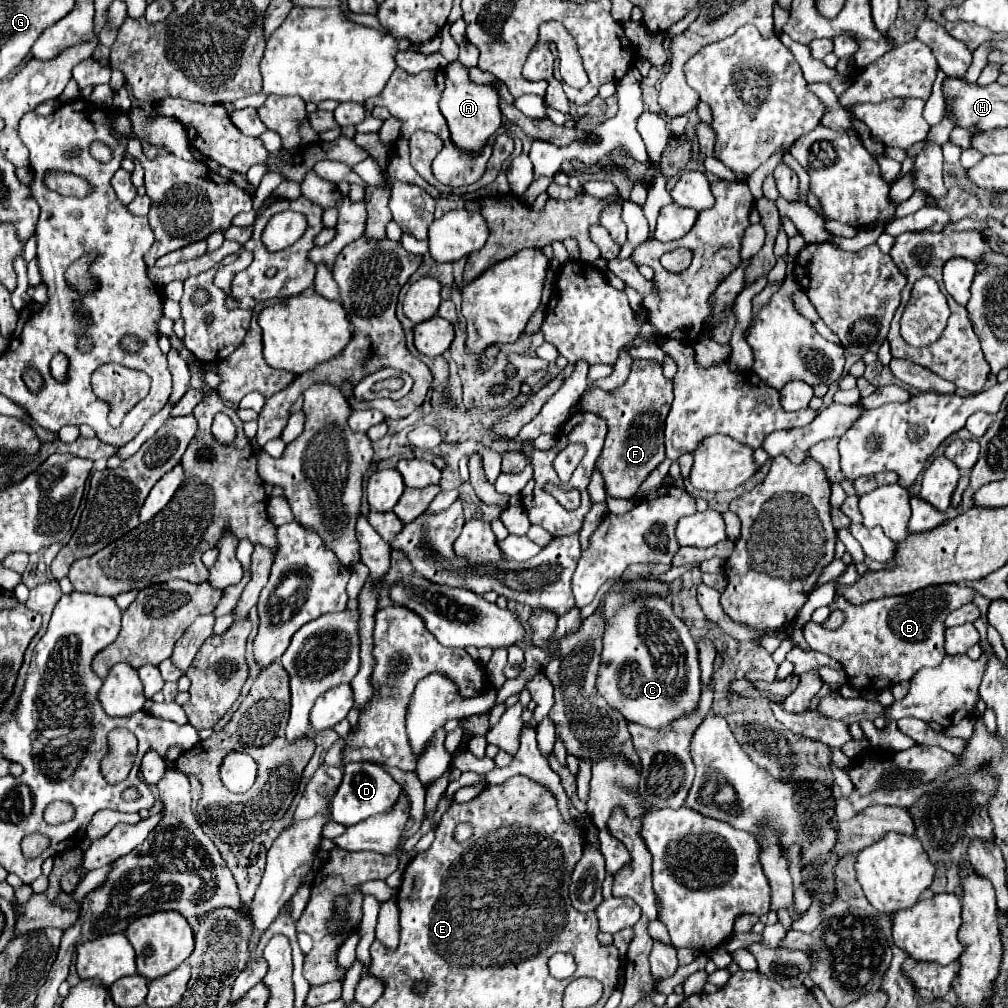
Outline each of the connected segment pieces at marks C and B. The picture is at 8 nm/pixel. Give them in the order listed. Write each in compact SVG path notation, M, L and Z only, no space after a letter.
M625 589L605 599L601 617L605 629L597 689L605 701L627 721L653 729L693 711L701 691L699 651L667 597L635 595Z
M953 583L933 585L909 595L883 597L853 605L843 597L835 597L836 609L843 611L845 623L841 629L829 631L817 623L803 627L811 649L839 661L849 677L849 685L857 691L883 691L901 681L909 681L923 667L937 667L945 657L943 621L953 609L971 603L975 589Z

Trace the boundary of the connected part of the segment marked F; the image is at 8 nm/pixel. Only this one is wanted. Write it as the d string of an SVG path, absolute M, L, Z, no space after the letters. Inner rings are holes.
M635 359L629 379L615 391L591 389L583 393L579 407L607 419L609 433L595 469L603 475L609 497L631 499L645 477L665 459L663 423L673 401L673 383L663 377L657 361Z

